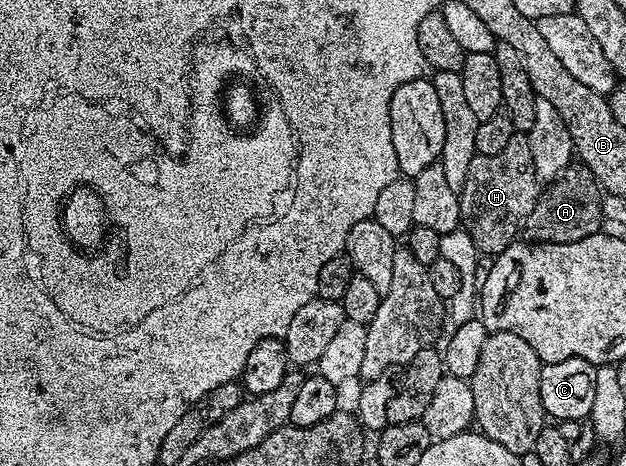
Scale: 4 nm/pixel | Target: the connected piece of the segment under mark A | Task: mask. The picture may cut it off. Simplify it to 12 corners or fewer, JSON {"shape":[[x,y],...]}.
{"shape":[[572,162],[523,218],[528,243],[600,234],[603,196]]}

